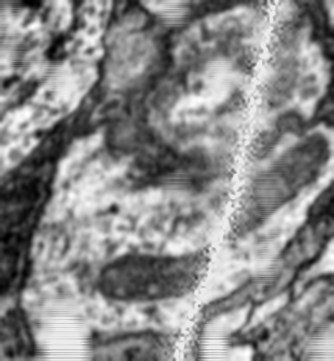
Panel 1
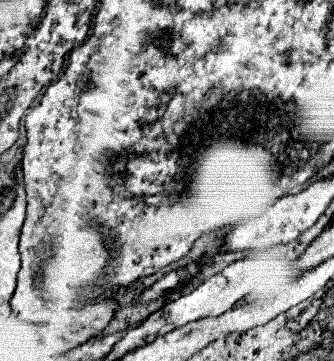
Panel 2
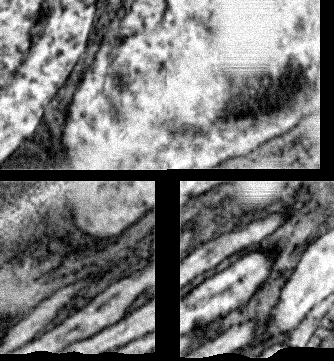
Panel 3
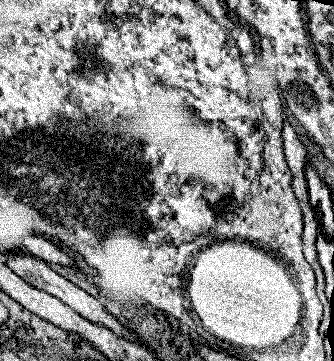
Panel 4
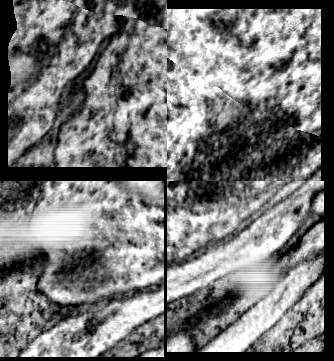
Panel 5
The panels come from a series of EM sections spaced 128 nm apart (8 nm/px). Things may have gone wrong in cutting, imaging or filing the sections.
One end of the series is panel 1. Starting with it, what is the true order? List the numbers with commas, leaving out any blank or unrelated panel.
1, 3, 5, 2, 4

